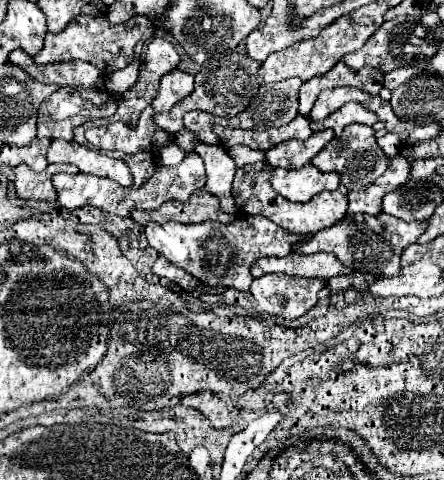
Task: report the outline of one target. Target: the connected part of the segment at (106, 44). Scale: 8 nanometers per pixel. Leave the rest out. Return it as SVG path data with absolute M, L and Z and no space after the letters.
M78 16L76 20L72 20L72 24L68 24L68 28L64 28L64 32L60 32L60 34L48 32L46 34L44 48L38 52L34 62L40 66L40 64L48 64L48 62L82 60L82 62L90 62L96 68L100 68L102 76L108 76L116 70L126 68L134 60L136 44L150 42L154 38L154 32L156 32L156 26L146 16L134 16L120 26L110 26L106 18Z

